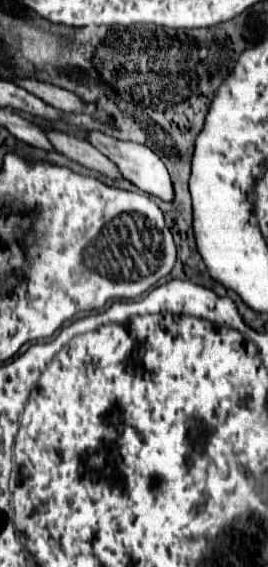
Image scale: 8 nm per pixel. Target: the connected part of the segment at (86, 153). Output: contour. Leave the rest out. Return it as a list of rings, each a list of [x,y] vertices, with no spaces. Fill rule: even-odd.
[[[48,132],[48,138],[54,144],[54,148],[58,152],[62,152],[64,156],[68,156],[70,160],[74,160],[74,162],[78,162],[78,164],[82,164],[102,176],[108,176],[112,180],[120,178],[118,166],[108,156],[104,156],[94,146],[90,146],[90,142],[80,140],[72,134],[66,134],[66,132]]]

